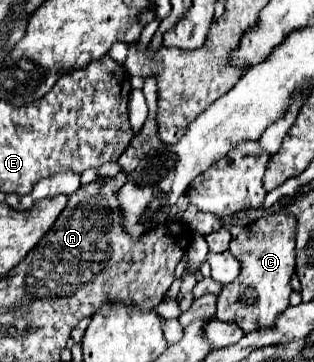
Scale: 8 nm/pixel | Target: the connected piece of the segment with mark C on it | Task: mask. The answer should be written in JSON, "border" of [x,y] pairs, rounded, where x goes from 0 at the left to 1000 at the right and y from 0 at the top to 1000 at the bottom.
{"border":[[[882,588],[793,616],[742,655],[729,693],[768,727],[768,754],[742,782],[710,787],[685,865],[704,887],[748,892],[780,920],[799,920],[806,909],[863,903],[876,876],[920,848],[920,776],[939,754],[939,644],[946,610],[920,588]]]}

